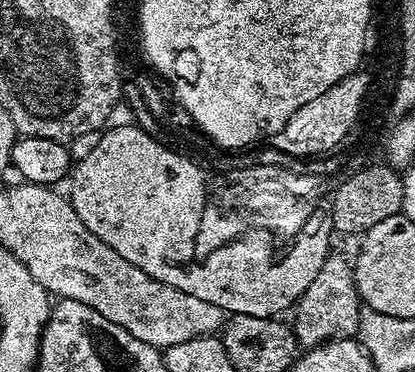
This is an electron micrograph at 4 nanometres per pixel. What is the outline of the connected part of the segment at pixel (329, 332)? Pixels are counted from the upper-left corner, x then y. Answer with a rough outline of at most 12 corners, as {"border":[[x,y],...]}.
{"border":[[329,252],[294,312],[304,347],[360,331],[356,270]]}

